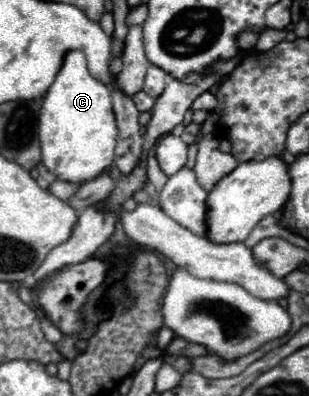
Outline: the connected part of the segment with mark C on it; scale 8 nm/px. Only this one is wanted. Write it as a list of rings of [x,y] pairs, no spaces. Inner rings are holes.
[[[68,51],[64,55],[62,67],[42,99],[38,135],[42,145],[42,163],[58,179],[84,183],[98,177],[112,165],[118,129],[112,111],[110,87],[88,73],[82,51]]]

